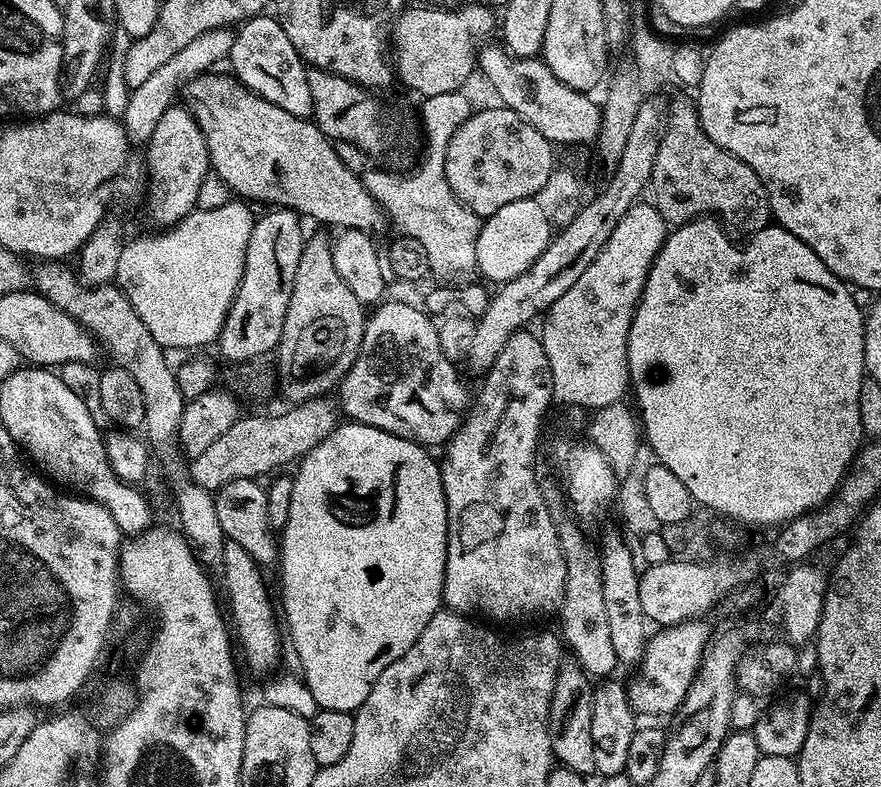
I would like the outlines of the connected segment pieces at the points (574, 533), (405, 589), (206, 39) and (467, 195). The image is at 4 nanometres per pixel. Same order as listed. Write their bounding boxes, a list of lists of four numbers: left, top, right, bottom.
[[542,485,619,678],[278,422,448,713],[122,28,234,142],[446,106,554,218]]

